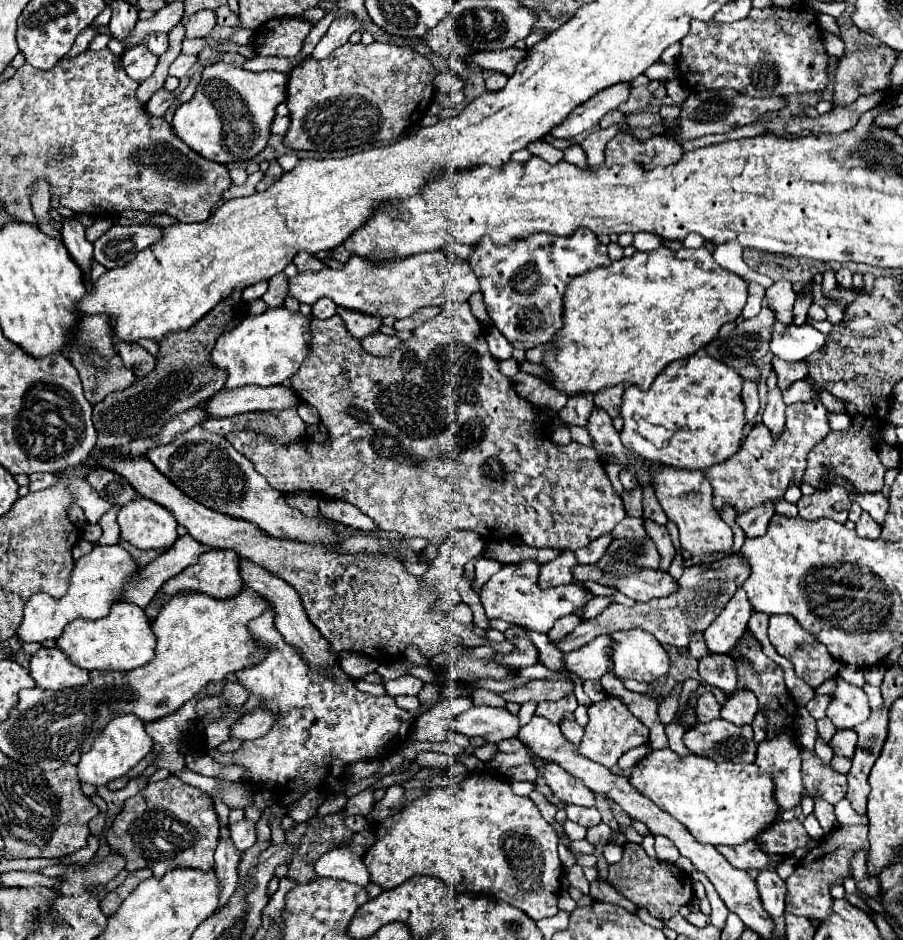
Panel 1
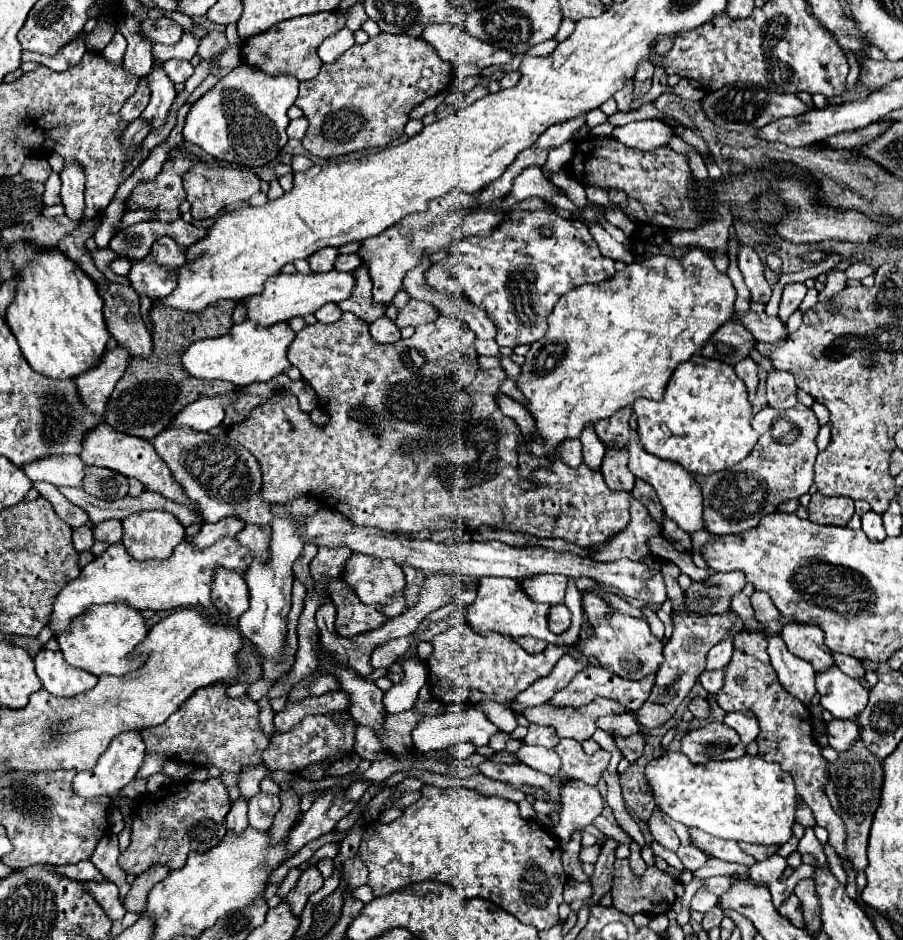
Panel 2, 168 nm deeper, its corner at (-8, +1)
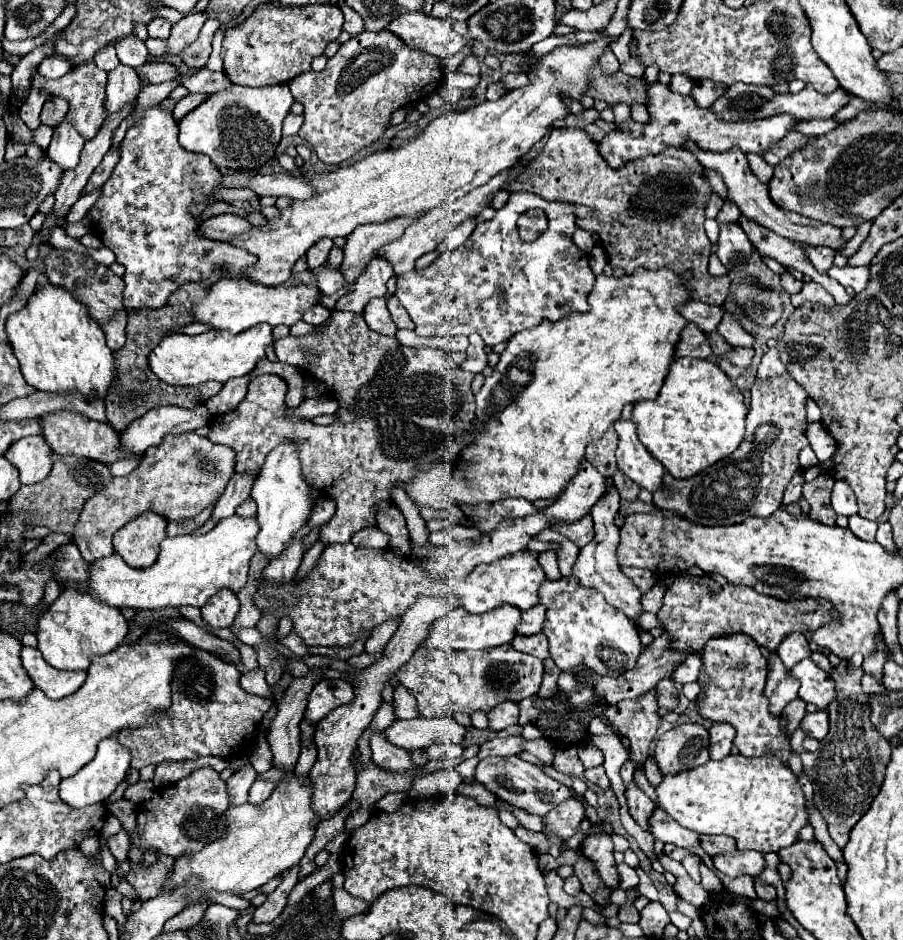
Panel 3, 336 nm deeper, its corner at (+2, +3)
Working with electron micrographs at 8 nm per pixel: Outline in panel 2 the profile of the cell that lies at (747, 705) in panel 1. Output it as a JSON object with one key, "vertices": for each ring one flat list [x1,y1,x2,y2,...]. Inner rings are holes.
{"vertices":[[728,712,726,718,724,718,724,724,734,728,742,742,750,744,752,740,758,738,758,718,752,714,752,712]]}

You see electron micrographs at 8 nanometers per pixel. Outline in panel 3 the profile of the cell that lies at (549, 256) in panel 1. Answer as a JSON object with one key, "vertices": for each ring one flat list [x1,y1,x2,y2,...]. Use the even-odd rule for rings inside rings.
{"vertices":[[512,192,508,202,502,210,494,214,494,218,480,222,466,244,460,248,440,254,428,268,424,270,412,270,398,278,398,290,396,298,404,304,408,310,412,322,416,324,416,334,420,336,450,336,450,334,480,334,482,340,488,346,500,344,510,340,514,334,536,328,544,320,556,322,572,312,588,312,590,306,586,302,588,292,594,286,596,276,592,274,588,266,588,254,580,252,572,242,574,232,574,218,576,218,576,206,570,202,558,202,558,200,544,200,532,192],[530,208,538,208,548,216,548,228,546,232,534,240,524,242,518,234,516,220,520,214,524,214]]}

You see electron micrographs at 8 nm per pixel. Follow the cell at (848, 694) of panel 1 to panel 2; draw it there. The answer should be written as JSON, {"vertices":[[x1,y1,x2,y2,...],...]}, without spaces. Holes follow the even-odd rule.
{"vertices":[[836,666,816,674,816,690,820,694,820,704,840,720,858,718,868,704,868,690]]}

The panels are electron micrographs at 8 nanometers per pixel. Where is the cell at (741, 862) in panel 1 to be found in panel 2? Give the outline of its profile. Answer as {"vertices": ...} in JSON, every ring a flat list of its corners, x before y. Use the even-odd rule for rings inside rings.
{"vertices":[[690,828,690,836,694,838,694,844,700,850,712,854,714,858,720,858,720,860,726,860,726,862,738,862,738,864,744,864,744,866,756,864,756,860,750,854,746,854,738,846,738,842,734,842,734,840,720,840,720,838,714,838,714,836,710,836,702,830,694,830,694,828]]}

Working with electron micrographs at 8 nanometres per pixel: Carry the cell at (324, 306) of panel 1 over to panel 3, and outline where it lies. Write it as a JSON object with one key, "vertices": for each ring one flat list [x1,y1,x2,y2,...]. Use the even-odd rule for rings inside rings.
{"vertices":[[314,304,310,310,306,310,306,314,304,314,302,320,308,322,308,324,314,324,314,326,320,326,320,324,324,324,328,318,330,318,330,310,324,308,322,304]]}

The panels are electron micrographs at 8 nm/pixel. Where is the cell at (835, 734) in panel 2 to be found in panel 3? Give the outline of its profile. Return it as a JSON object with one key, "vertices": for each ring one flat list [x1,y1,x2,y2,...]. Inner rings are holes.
{"vertices":[[818,710,814,714,806,712,802,722,800,722,800,728,804,730,806,736,822,740,828,734,828,714,824,710]]}

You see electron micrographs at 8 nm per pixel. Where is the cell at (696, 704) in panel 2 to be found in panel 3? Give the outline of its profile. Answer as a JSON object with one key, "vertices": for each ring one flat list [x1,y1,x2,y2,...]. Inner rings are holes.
{"vertices":[[670,678,660,680,654,688,656,688,656,696,658,696,660,706,664,706,668,710,674,710,678,706,678,692,670,688]]}

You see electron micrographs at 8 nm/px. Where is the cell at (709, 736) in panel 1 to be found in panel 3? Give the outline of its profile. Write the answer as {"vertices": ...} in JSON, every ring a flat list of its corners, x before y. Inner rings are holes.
{"vertices":[[676,724,664,732,652,752,662,776,692,770,710,760,708,756,708,730,700,724]]}

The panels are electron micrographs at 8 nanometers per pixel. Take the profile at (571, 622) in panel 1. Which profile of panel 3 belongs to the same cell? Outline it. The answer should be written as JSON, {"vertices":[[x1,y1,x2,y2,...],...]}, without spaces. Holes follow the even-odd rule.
{"vertices":[[538,604,526,612,522,612,522,620,516,628,516,634,518,636,532,636,532,634,538,634,540,628,544,624,544,608,540,608]]}

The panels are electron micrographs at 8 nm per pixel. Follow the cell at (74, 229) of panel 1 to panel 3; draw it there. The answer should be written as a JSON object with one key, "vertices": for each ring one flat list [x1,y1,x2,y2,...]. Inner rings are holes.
{"vertices":[[64,118,54,128,54,136,52,136,52,142,50,142,46,154,52,156,52,160,56,164,60,164,64,170,70,170,78,164,84,142,86,140,80,136,80,132,74,128,74,124,68,118]]}

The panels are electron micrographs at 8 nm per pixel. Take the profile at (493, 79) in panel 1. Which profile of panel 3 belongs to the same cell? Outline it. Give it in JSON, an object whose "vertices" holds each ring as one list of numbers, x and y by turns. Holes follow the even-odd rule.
{"vertices":[[522,72,506,74,506,76,502,78,502,84,504,84,506,88,510,88,510,90,514,90,514,88,522,88,522,86,526,86,526,84,528,84,528,76,526,76,526,74,522,74]]}

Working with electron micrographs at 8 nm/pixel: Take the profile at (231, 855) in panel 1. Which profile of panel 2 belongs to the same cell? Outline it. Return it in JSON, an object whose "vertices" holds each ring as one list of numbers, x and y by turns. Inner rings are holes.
{"vertices":[[240,798,228,812,226,816,226,830,234,832,236,836,240,836,246,826,248,826,248,818,246,818,246,812,248,812,248,802,244,798]]}

